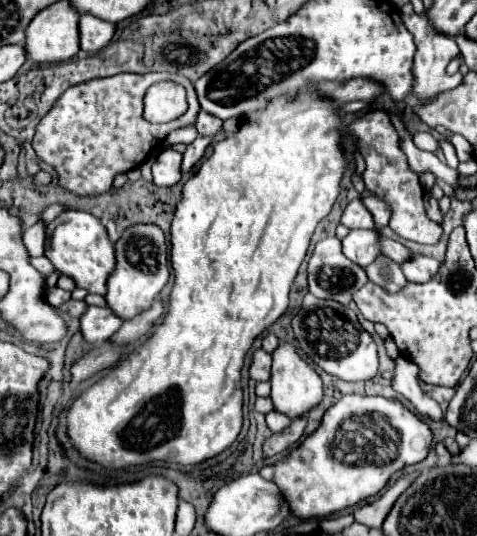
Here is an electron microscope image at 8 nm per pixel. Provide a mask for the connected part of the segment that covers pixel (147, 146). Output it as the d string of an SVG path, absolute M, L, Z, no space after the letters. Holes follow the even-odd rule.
M120 73L120 75L114 75L114 77L92 79L92 81L86 81L86 83L70 87L56 101L52 111L46 117L42 117L42 121L38 123L32 147L34 147L36 155L44 163L48 163L48 165L52 165L56 169L60 187L64 187L64 189L68 189L70 193L76 193L76 195L102 195L102 193L110 191L114 175L126 173L126 171L138 167L152 153L152 149L166 139L166 135L172 129L186 127L186 125L194 123L198 111L200 111L200 105L198 105L198 97L194 93L194 85L182 75L170 75L170 73L144 73L144 75ZM166 79L176 81L176 83L180 83L186 89L186 93L188 93L188 109L176 121L170 121L166 125L152 125L152 123L148 123L142 117L144 95L146 95L148 87L152 87L158 81L166 81Z

